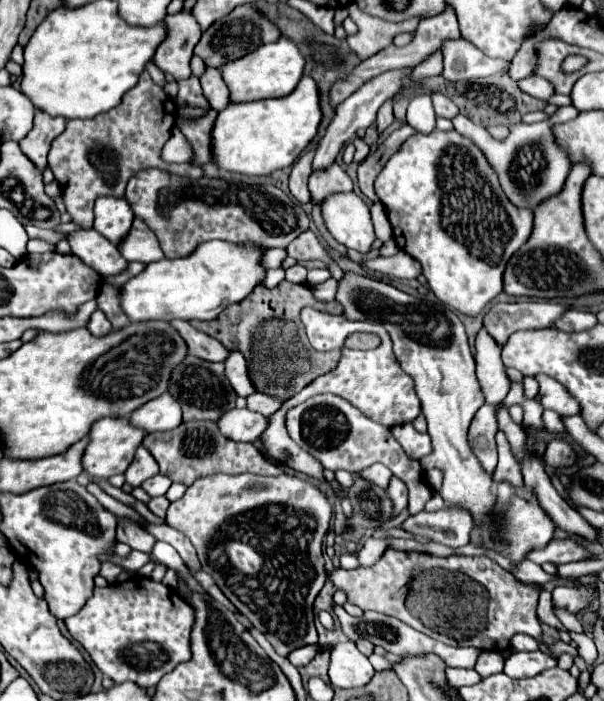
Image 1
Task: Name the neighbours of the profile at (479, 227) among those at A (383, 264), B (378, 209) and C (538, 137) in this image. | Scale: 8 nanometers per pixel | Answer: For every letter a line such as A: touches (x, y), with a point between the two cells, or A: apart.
A: touches (413, 258)
B: touches (387, 217)
C: touches (493, 168)

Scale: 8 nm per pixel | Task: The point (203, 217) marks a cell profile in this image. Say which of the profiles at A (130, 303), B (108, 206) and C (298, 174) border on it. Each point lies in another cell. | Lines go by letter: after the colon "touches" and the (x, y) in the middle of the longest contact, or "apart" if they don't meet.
A: touches (219, 240)
B: touches (129, 206)
C: touches (296, 199)

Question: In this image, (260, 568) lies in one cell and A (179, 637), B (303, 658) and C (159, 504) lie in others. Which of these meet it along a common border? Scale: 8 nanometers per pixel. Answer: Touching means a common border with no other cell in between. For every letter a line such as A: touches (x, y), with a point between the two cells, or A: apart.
A: apart
B: touches (301, 646)
C: touches (167, 509)

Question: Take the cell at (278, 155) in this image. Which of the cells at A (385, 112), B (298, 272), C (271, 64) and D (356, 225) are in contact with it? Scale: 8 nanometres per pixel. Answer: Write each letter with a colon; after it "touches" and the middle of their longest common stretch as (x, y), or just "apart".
A: apart
B: apart
C: touches (269, 97)
D: apart

